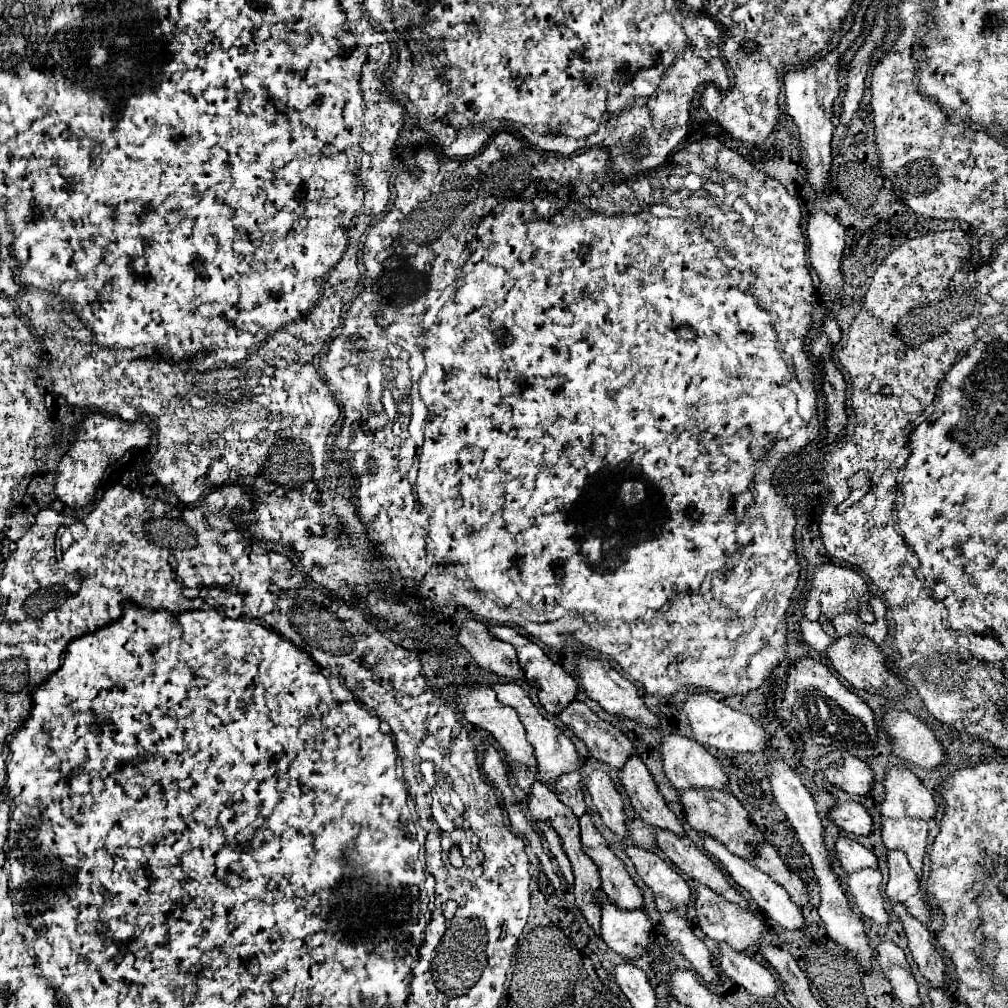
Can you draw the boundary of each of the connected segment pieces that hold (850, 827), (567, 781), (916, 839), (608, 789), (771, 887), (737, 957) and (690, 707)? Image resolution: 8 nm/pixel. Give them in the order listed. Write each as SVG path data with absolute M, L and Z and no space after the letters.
M845 802L829 812L829 818L845 832L857 836L869 836L873 832L871 814L857 802Z
M569 772L557 780L557 796L559 800L569 806L577 816L583 816L587 812L585 806L585 788L583 788L583 776L579 772Z
M913 816L893 820L883 818L883 842L889 850L901 850L909 858L911 868L915 870L917 878L923 872L923 856L927 848L927 822L917 820Z
M593 770L587 776L587 792L591 794L591 800L603 820L603 824L613 830L621 838L629 838L627 830L627 816L625 816L625 806L623 798L617 792L611 776L605 770Z
M703 836L703 844L705 844L705 850L707 850L709 854L713 854L713 856L723 864L723 868L731 874L731 878L733 878L743 890L747 890L747 892L753 896L753 900L761 906L761 910L763 910L771 920L779 922L785 930L801 930L801 928L805 926L805 916L803 916L801 908L799 908L795 902L791 902L791 898L787 896L787 892L785 892L777 882L773 882L767 874L763 874L761 870L757 870L755 866L751 866L747 860L741 860L739 856L733 856L721 842L713 840L711 836Z
M721 944L719 962L721 962L721 970L725 972L725 976L731 982L743 986L759 1002L767 1004L775 1000L779 984L767 966L755 962L745 952L733 952L729 944Z
M689 694L683 706L691 728L693 738L703 744L705 748L717 748L717 750L731 750L731 752L763 752L769 746L769 734L765 732L763 724L757 722L753 716L737 712L723 702L717 702L709 694Z

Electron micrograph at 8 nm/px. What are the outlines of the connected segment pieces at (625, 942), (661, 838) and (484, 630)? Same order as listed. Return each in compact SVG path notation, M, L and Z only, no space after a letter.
M599 894L599 904L601 938L605 944L629 960L643 956L649 948L649 936L653 932L653 924L649 922L647 914L643 910L619 910L617 906L609 904L609 898L605 894Z
M657 828L657 844L683 874L697 880L701 886L711 888L725 900L739 904L741 908L749 908L747 900L727 882L717 864L705 852L701 852L687 836L677 838L675 834Z
M475 620L463 622L459 628L459 644L471 652L483 670L491 670L497 676L525 680L525 672L521 672L515 648L495 638L487 624Z

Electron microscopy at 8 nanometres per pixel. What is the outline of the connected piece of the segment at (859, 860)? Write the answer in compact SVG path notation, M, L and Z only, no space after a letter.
M847 836L839 838L835 844L835 850L841 860L841 866L847 872L857 872L863 868L877 868L877 856L853 838L847 838Z

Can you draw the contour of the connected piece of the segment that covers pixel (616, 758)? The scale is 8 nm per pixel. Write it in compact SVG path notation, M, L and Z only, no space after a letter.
M573 702L565 712L557 716L579 740L589 748L589 754L613 768L623 768L631 756L637 756L637 750L629 738L619 732L609 722L601 720L591 712L583 702Z

